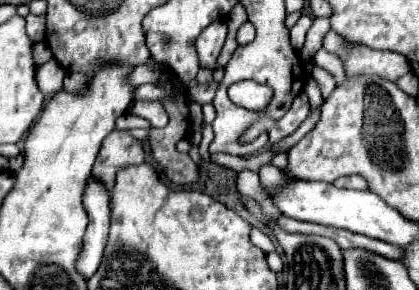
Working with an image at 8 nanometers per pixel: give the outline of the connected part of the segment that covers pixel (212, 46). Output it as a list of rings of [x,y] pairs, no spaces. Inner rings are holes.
[[[213,22],[207,26],[195,40],[195,50],[199,54],[199,66],[215,70],[217,68],[217,58],[223,48],[227,36],[227,26],[225,22]]]

